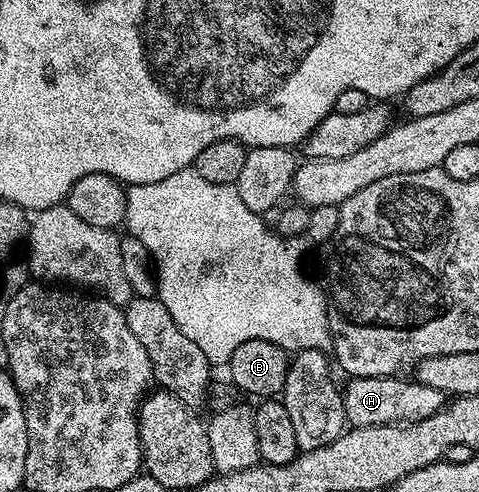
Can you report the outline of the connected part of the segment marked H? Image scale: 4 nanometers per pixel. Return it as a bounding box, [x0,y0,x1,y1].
[342,375,445,428]

